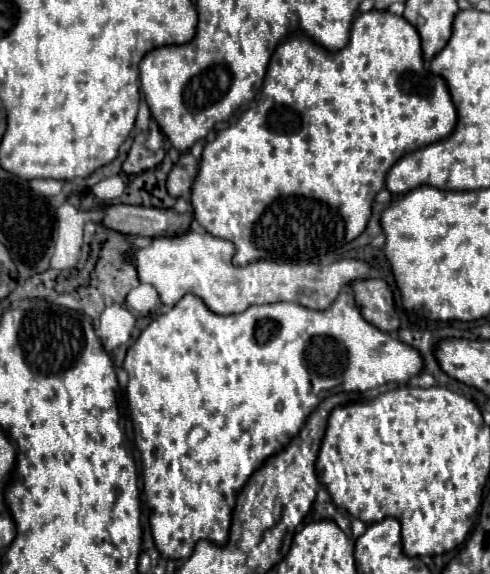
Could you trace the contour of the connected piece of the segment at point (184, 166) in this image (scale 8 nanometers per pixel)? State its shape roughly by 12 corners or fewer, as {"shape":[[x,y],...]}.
{"shape":[[185,152],[167,178],[173,198],[187,198],[199,172]]}

